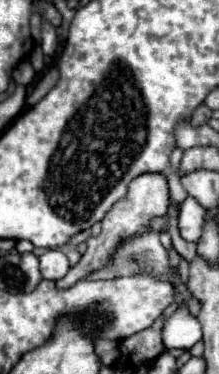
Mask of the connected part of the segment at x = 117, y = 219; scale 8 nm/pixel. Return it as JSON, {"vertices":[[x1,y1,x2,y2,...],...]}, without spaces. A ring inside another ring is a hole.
{"vertices":[[140,175,138,179,134,179,134,183,130,183,130,191,126,195,126,199,122,199,122,203,116,203,106,219,102,221,102,233,98,237,90,237,88,239,88,251,82,255,80,263,74,265,64,279,56,281,56,287,58,289,70,289,72,285,76,285,78,281,86,279,90,273,98,271,98,269,104,269,106,265,110,265,116,249,122,245,122,241,128,241,132,237,138,237,138,235,144,235,146,231,150,231,150,223,152,219,160,217,160,215,166,215,168,211,168,183,166,183,166,177,164,175]]}

